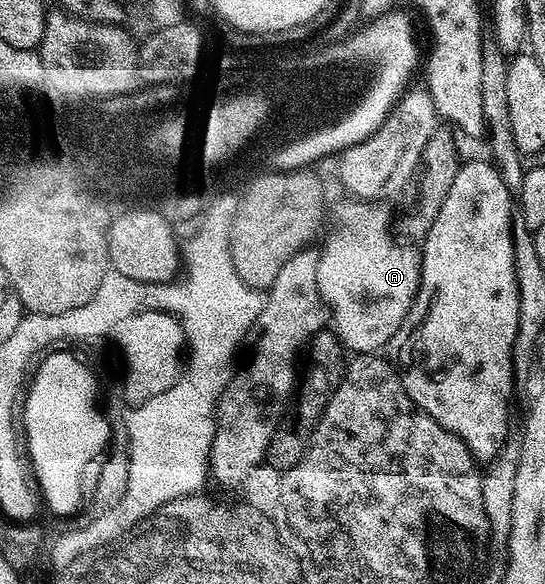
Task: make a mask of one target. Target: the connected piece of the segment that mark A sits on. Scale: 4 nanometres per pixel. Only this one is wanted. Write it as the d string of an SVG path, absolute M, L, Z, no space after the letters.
M354 198L344 201L344 204L336 206L335 225L328 230L323 249L317 252L317 286L327 303L333 331L344 349L351 354L375 354L383 350L379 348L385 347L391 339L394 341L395 331L404 327L411 304L419 292L421 256L410 243L400 243L397 239L393 231L393 216L383 209L386 207L382 203Z

